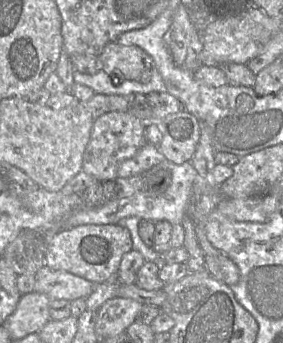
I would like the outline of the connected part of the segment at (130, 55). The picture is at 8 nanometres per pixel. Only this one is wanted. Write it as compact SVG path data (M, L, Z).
M117 41L105 45L102 53L98 56L100 68L109 76L124 80L135 81L140 75L153 68L151 56L144 50L135 45L122 45Z

